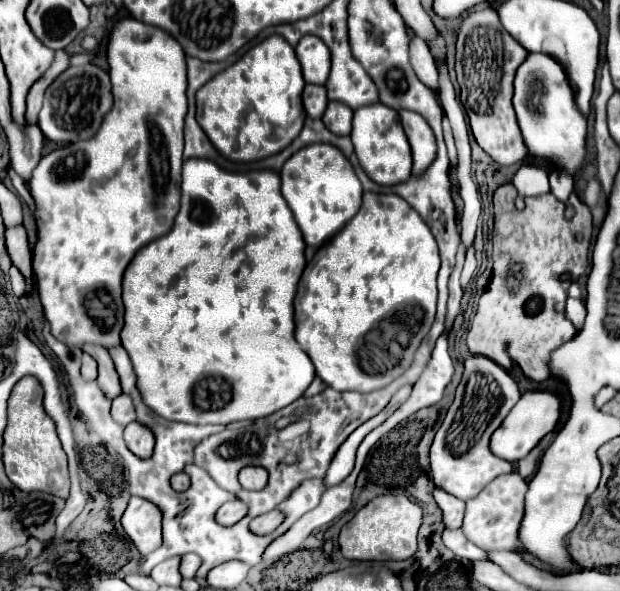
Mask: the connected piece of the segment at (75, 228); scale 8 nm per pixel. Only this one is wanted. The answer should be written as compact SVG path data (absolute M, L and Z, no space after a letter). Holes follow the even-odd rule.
M121 19L113 25L111 33L109 33L109 43L107 43L107 61L109 61L109 77L113 83L113 97L115 97L115 105L113 109L105 115L101 129L97 131L97 135L93 139L87 141L77 141L71 143L63 149L55 149L49 155L45 155L39 165L35 167L31 181L29 181L29 191L35 199L35 219L37 219L37 243L33 247L33 273L37 277L37 293L39 293L39 301L43 305L43 315L51 325L51 335L55 339L59 339L61 343L81 349L83 345L101 345L105 349L111 347L119 347L121 345L121 329L123 329L123 303L121 303L121 277L125 267L129 265L129 261L135 257L135 253L145 247L149 241L165 235L171 227L173 227L173 219L179 211L179 183L181 183L181 163L183 163L183 121L187 115L187 97L185 97L185 89L187 89L187 65L185 65L185 53L181 49L181 45L163 29L153 27L147 29L151 25L141 23L137 19ZM91 289L105 289L107 295L113 295L113 303L117 303L117 321L109 331L103 331L101 327L95 325L95 321L87 315L85 311L85 295Z

